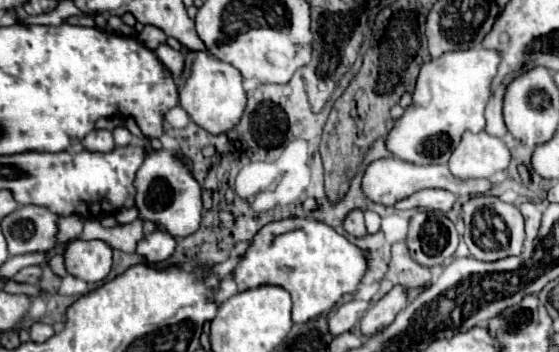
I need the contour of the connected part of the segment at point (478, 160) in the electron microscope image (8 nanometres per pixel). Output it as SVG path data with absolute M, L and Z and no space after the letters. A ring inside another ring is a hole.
M466 131L460 145L452 153L448 167L460 179L490 179L492 175L504 171L510 165L510 159L510 149L500 137L492 137L486 131Z

